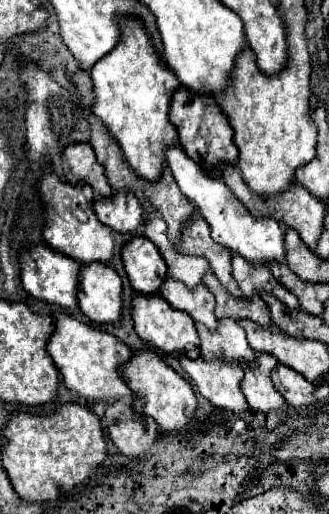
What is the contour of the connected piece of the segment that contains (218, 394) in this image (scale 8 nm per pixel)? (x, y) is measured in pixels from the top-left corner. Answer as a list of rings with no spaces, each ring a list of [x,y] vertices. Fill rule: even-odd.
[[[179,356],[179,362],[187,376],[195,382],[199,394],[209,400],[215,408],[231,410],[241,416],[249,410],[245,396],[241,394],[243,368],[227,364],[223,360],[205,362],[203,356],[197,360],[189,360],[187,356]]]

